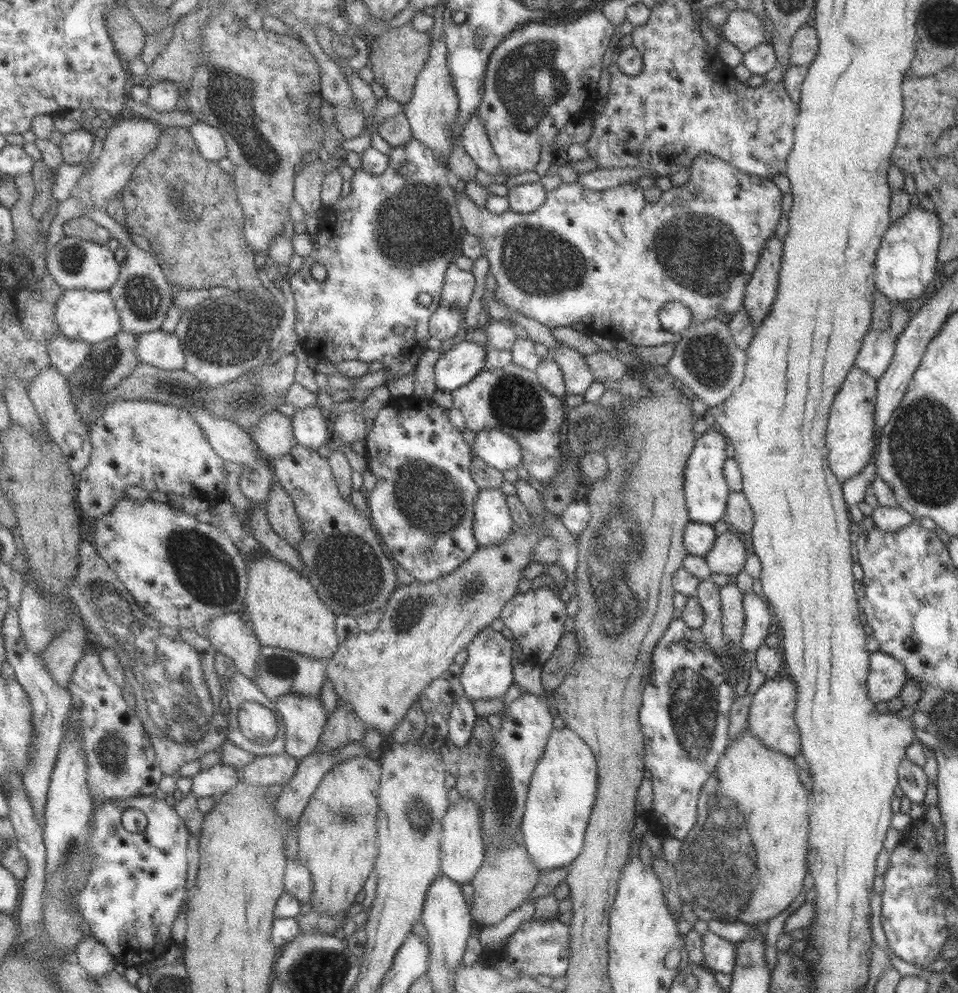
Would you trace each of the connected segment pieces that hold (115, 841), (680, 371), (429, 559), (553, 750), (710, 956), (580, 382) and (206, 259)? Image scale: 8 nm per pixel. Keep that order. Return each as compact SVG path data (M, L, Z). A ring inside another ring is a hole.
M143 795L107 801L94 806L94 821L90 828L91 847L95 859L91 875L78 896L78 907L86 922L91 927L91 935L106 946L125 967L135 967L150 964L175 944L171 936L171 928L183 908L190 902L187 894L187 846L192 830L177 812L175 806L167 804L165 799L155 795ZM127 808L136 808L147 817L147 826L143 833L133 833L125 829L121 816Z
M715 316L703 322L691 322L677 335L673 354L663 365L663 370L687 386L707 407L721 404L743 381L746 350L733 344L729 326Z
M416 395L392 399L385 407L377 411L373 422L374 426L368 433L366 441L362 446L362 449L366 453L367 466L377 479L374 490L370 494L366 494L369 517L372 519L372 524L384 540L390 556L417 581L430 583L441 579L443 575L449 575L450 572L461 567L463 563L466 563L481 548L474 532L475 508L479 494L482 492L479 484L475 483L474 474L472 473L476 453L471 448L471 444L465 442L463 432L457 426L451 424L449 410L434 404L431 400L418 398Z
M565 726L555 729L532 777L521 828L525 834L527 850L535 864L543 868L543 873L553 868L569 868L586 848L586 832L590 826L593 798L597 794L597 760L591 751L591 746L572 728Z
M711 931L702 935L703 967L731 975L735 967L736 944L722 940Z
M563 346L561 350L551 350L546 359L559 363L559 367L563 369L569 394L582 396L591 388L594 380L587 356L579 354L572 347Z
M180 128L164 130L159 146L135 169L131 182L120 196L127 208L128 231L146 238L170 284L187 290L225 286L234 292L255 296L269 310L280 306L277 297L264 287L259 278L253 248L247 242L246 213L239 198L235 174L224 172L217 161L204 157L189 129L183 133L180 133Z

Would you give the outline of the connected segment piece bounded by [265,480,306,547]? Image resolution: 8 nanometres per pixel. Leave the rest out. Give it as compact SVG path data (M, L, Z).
M278 481L273 482L271 493L265 504L270 524L279 536L287 540L293 547L305 540L306 530L303 529L302 520L296 512L294 501Z

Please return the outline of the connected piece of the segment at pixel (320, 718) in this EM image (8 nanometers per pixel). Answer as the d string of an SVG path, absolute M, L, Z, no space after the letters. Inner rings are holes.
M291 692L291 694L278 698L275 704L279 709L278 715L282 717L282 724L286 731L286 753L300 760L313 755L321 743L330 718L330 714L323 708L320 696L303 696Z

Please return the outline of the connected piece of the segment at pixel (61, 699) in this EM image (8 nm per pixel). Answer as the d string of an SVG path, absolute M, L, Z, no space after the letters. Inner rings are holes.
M13 608L7 614L4 623L4 634L7 642L7 658L12 663L16 672L16 679L23 684L23 688L30 693L31 704L34 705L35 732L37 737L34 740L34 752L31 757L31 767L25 771L24 783L28 790L31 802L37 810L37 818L41 826L45 827L46 808L48 794L51 788L51 778L58 763L62 740L65 738L67 722L69 722L70 711L74 703L69 688L63 688L55 676L47 670L47 662L43 660L43 652L33 652L31 646L27 644L27 638L23 636L20 614Z

